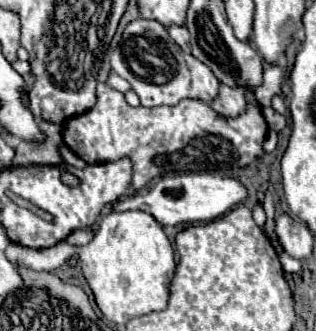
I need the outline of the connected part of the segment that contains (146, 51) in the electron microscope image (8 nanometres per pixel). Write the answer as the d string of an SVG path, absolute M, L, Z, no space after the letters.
M135 19L125 27L119 47L111 55L111 69L131 83L143 107L173 107L187 97L211 103L219 95L219 81L215 79L211 69L207 69L207 65L197 61L193 55L183 53L175 45L175 41L171 41L167 29L157 21Z

